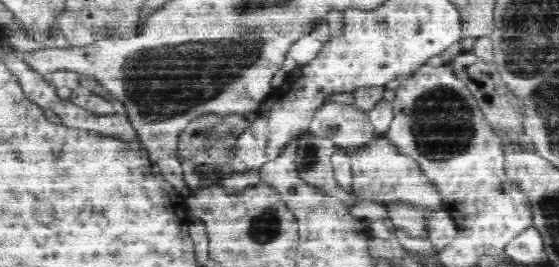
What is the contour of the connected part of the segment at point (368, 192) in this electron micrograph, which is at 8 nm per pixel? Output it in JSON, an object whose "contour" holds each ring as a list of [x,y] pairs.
{"contour":[[[384,135],[376,137],[368,146],[359,149],[358,154],[352,154],[349,158],[352,166],[352,192],[349,189],[349,194],[354,194],[358,200],[368,200],[374,204],[402,202],[402,204],[416,206],[418,210],[434,210],[442,204],[440,192],[432,184],[428,184],[429,181],[424,178],[424,173],[420,170],[418,162],[407,155],[400,154],[397,146],[394,146]]]}

